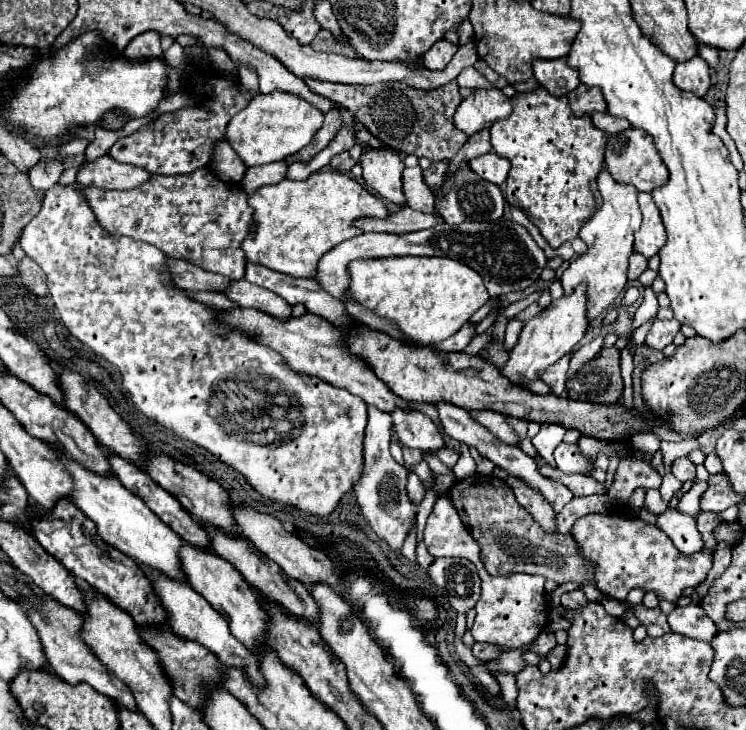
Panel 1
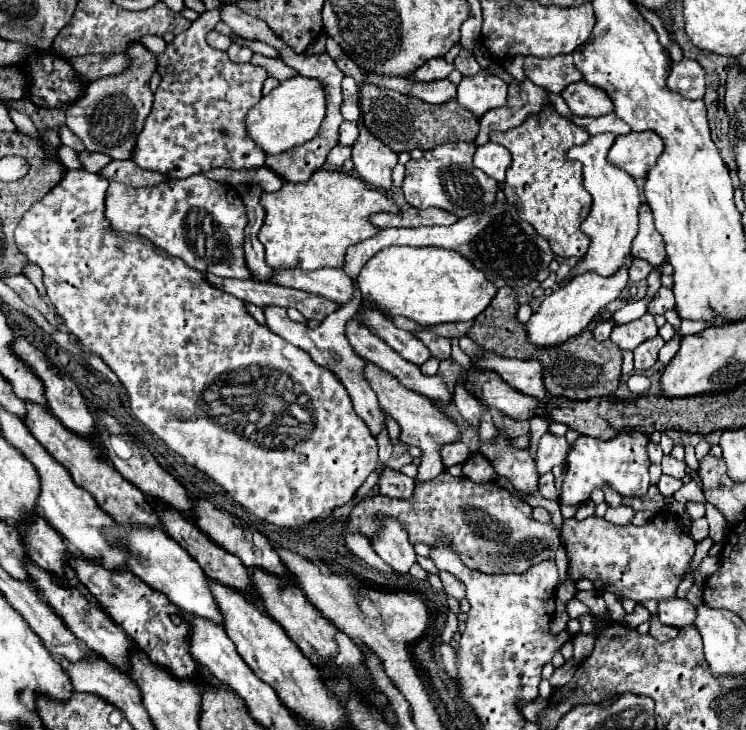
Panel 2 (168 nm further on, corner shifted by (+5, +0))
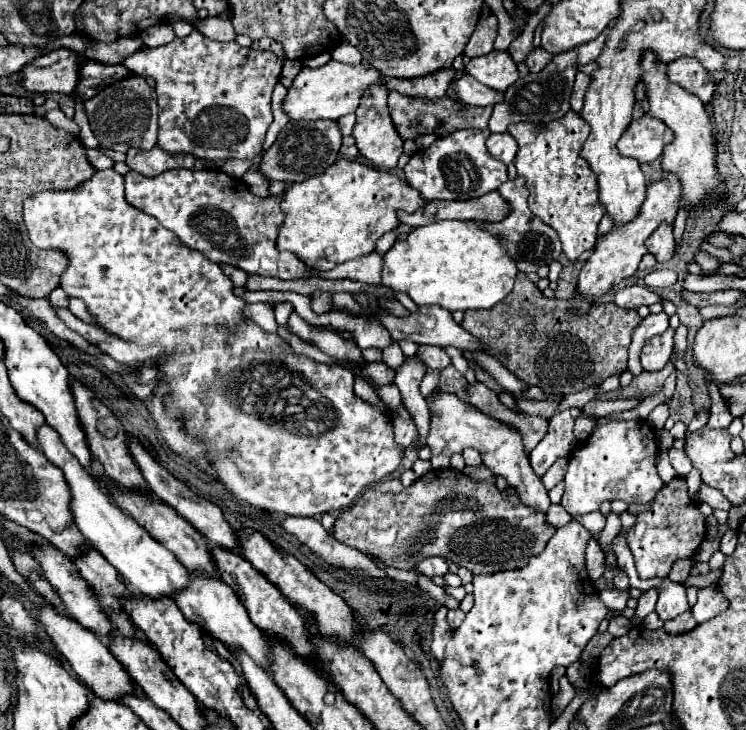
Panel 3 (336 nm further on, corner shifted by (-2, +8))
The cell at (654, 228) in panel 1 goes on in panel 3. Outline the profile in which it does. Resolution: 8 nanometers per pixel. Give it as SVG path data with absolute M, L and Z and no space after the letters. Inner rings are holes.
M662 222L654 234L646 240L646 248L650 254L656 256L658 262L666 262L674 256L674 236L672 226L668 222Z

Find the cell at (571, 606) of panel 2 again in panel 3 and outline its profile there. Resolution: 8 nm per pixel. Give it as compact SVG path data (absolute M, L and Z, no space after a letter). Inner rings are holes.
M612 588L612 590L604 590L598 594L600 600L604 602L606 608L610 610L624 610L624 604L628 600L628 592L626 590L618 590L618 588Z

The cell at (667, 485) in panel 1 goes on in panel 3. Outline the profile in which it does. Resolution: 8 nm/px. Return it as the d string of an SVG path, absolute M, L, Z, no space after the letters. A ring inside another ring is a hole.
M704 482L700 484L700 488L698 488L698 492L696 492L696 498L698 498L698 502L706 502L706 504L710 504L712 508L730 510L730 502L726 500L726 496L720 494L720 490L710 488L710 486L704 484Z

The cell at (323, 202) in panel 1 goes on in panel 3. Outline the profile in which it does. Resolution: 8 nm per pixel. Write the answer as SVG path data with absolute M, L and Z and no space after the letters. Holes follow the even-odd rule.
M338 160L322 174L286 188L280 202L284 222L278 230L276 248L296 254L310 268L332 270L346 260L374 252L376 240L398 228L398 208L414 212L420 206L424 206L420 194L390 172L352 160Z

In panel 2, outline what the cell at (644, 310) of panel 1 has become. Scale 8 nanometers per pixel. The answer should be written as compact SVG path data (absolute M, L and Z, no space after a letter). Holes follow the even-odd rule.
M645 314L645 316L639 318L639 320L621 324L621 326L617 326L617 328L611 332L611 340L613 340L621 350L635 350L641 342L645 342L645 340L649 340L649 338L655 338L655 336L657 336L657 326L655 326L651 314Z

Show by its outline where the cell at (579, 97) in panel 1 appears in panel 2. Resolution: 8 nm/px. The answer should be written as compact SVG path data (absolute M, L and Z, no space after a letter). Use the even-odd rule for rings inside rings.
M585 80L569 84L561 96L577 116L603 116L613 112L613 102L609 102L607 94L595 86L589 86Z

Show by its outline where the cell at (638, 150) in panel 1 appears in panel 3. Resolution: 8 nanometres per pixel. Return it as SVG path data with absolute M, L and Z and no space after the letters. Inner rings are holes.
M642 116L640 120L634 120L628 126L616 148L622 156L630 156L636 158L640 164L648 164L660 158L664 146L670 144L672 138L674 132L664 122Z

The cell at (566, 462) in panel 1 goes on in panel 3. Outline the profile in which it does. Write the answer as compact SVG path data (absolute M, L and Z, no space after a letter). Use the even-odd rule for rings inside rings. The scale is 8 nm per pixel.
M564 410L550 418L548 432L540 444L530 452L530 464L538 476L542 476L558 458L568 456L578 446L574 436L574 418L570 410Z

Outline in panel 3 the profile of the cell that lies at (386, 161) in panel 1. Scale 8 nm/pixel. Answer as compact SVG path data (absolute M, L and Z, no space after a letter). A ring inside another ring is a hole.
M372 84L364 92L362 102L360 102L358 110L356 110L358 122L356 122L354 132L352 132L352 136L356 138L358 152L380 170L396 168L396 162L398 162L398 158L402 154L402 138L396 134L396 130L392 126L388 106L386 106L386 96L388 96L388 90L386 90L384 84Z

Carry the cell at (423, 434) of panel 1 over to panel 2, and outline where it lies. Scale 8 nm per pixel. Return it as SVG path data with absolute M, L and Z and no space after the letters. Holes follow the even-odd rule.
M455 442L455 444L445 444L441 448L441 456L443 456L443 464L449 468L449 466L463 464L471 456L471 452L463 442Z

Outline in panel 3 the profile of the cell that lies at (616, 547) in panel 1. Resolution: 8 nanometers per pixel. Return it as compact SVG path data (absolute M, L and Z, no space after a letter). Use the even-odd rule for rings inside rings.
M676 476L672 482L665 484L664 488L656 494L652 506L646 512L640 512L636 516L636 524L628 532L624 532L640 578L668 576L676 560L690 558L700 548L704 534L706 534L704 516L698 512L696 504L690 500L686 480L680 476ZM680 484L684 484L684 490L680 488Z

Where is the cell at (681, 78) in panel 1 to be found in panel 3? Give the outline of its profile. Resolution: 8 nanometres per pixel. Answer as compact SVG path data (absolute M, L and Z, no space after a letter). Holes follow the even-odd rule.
M676 58L668 64L668 78L684 86L688 92L696 94L704 104L708 104L714 96L714 82L708 70L696 58Z

